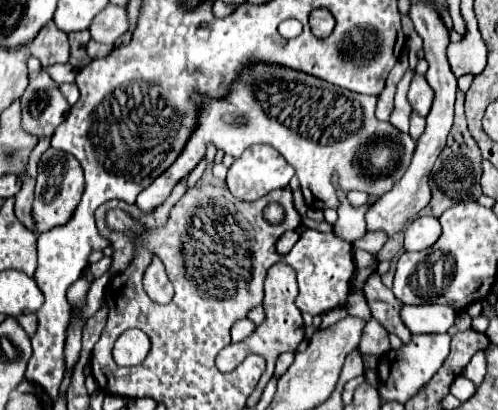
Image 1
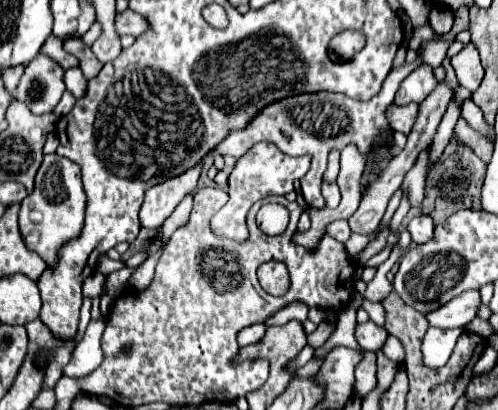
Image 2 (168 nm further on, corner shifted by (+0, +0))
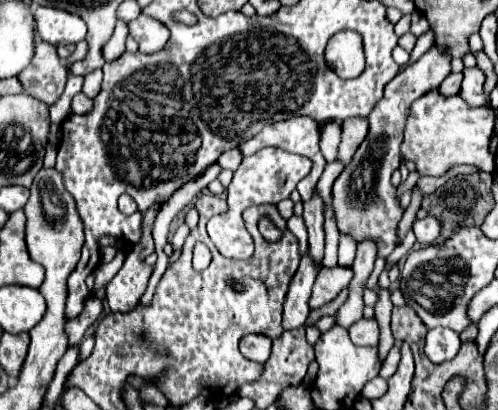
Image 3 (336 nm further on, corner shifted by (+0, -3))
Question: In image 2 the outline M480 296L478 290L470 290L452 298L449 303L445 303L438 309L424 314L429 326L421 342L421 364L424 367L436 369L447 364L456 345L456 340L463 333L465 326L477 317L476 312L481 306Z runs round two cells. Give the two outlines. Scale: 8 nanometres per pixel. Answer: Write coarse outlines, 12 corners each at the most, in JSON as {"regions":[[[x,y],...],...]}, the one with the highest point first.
{"regions":[[[478,290],[467,291],[425,313],[429,327],[465,329],[481,306]],[[429,327],[421,364],[445,366],[463,330]]]}

